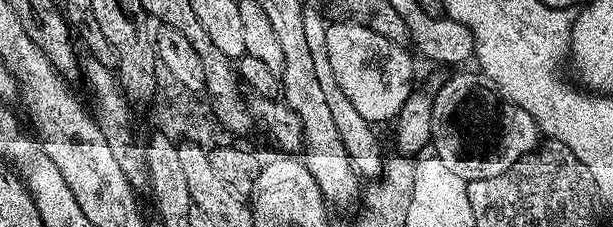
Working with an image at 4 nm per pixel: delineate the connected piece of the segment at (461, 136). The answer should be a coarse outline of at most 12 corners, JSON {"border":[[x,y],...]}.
{"border":[[480,72],[433,93],[432,152],[467,183],[537,148]]}

